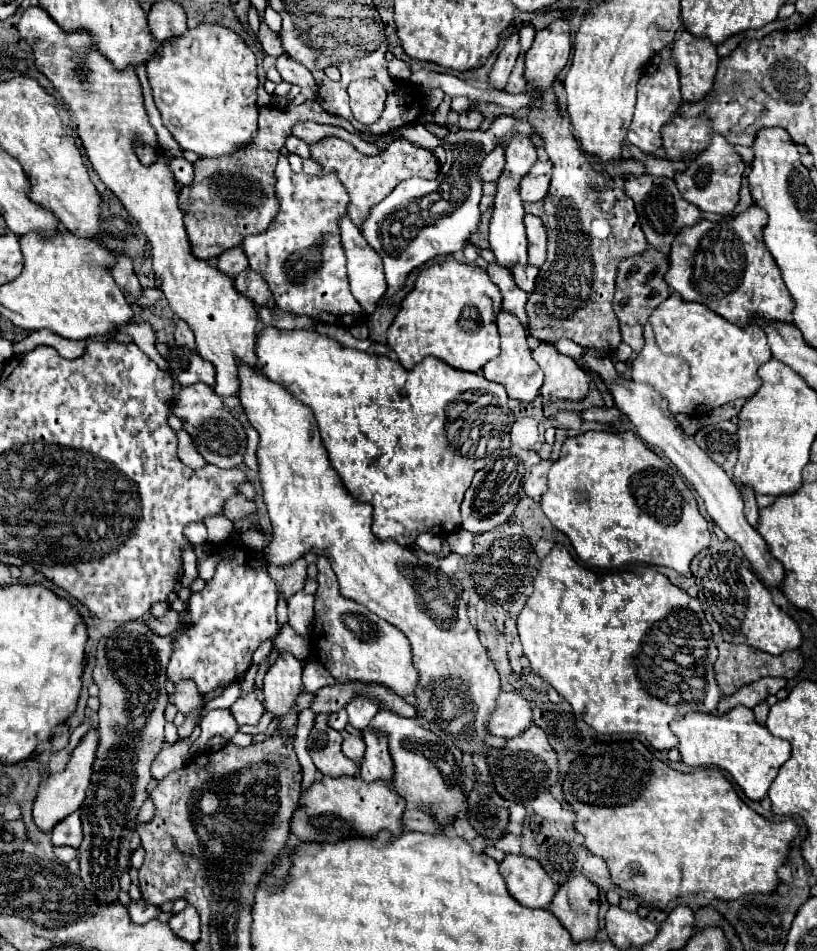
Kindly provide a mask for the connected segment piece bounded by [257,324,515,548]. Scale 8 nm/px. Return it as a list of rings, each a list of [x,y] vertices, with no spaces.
[[[267,324],[257,334],[257,358],[259,358],[263,374],[269,380],[285,386],[293,398],[303,400],[303,404],[313,410],[313,416],[315,416],[319,432],[321,432],[321,440],[323,440],[325,450],[329,454],[329,462],[335,468],[335,472],[339,474],[343,486],[347,488],[347,492],[355,500],[373,504],[373,526],[371,528],[373,528],[373,534],[379,540],[395,540],[397,544],[409,548],[409,546],[415,544],[417,536],[423,534],[423,532],[431,532],[435,536],[437,534],[439,536],[447,536],[453,530],[461,528],[461,512],[459,512],[459,508],[461,508],[463,496],[465,496],[475,472],[485,468],[485,464],[489,462],[493,452],[511,446],[509,434],[511,434],[511,426],[515,422],[515,416],[513,416],[511,408],[507,406],[507,398],[509,396],[507,396],[505,388],[501,384],[497,384],[497,382],[485,380],[485,376],[481,376],[481,374],[457,372],[457,368],[449,368],[449,364],[445,364],[443,360],[437,360],[433,356],[427,356],[413,370],[407,370],[397,360],[393,360],[389,356],[379,356],[379,354],[373,354],[373,352],[361,352],[361,350],[347,348],[347,346],[339,344],[337,340],[333,340],[333,338],[329,338],[325,334],[319,334],[315,330],[279,330],[279,328]]]

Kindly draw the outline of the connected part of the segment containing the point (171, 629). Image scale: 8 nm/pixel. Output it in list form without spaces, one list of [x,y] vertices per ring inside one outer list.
[[[169,610],[163,618],[149,616],[147,624],[153,628],[153,632],[157,632],[161,636],[165,636],[165,634],[175,634],[177,636],[177,632],[183,632],[183,616],[175,610]]]

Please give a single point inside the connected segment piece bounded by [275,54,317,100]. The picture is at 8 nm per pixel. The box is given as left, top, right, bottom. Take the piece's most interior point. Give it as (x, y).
(296, 74)

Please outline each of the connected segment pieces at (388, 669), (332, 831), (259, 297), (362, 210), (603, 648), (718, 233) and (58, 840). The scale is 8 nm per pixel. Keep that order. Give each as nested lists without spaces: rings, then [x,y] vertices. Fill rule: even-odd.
[[[325,556],[317,558],[317,582],[319,588],[315,592],[315,624],[311,644],[315,646],[315,654],[323,662],[323,666],[331,672],[331,676],[339,682],[345,680],[361,680],[361,682],[379,682],[389,686],[399,696],[409,696],[415,692],[419,684],[417,670],[413,668],[413,652],[409,648],[409,640],[399,628],[393,628],[387,620],[371,614],[365,606],[345,600],[339,592],[339,584],[331,564]],[[317,624],[321,626],[321,638],[317,644]]]
[[[323,776],[313,782],[305,800],[299,802],[291,820],[291,834],[305,844],[333,844],[353,836],[375,838],[381,830],[399,836],[403,834],[403,812],[405,800],[401,800],[401,796],[397,796],[397,792],[393,792],[383,780],[365,782],[359,776]]]
[[[245,270],[241,274],[235,276],[235,286],[241,294],[245,294],[247,298],[251,298],[257,306],[265,306],[265,308],[275,308],[275,300],[273,294],[269,292],[269,286],[265,284],[265,280],[253,272],[253,270]]]
[[[323,138],[317,144],[311,144],[311,158],[321,162],[325,172],[335,170],[341,178],[341,182],[345,184],[349,196],[351,196],[351,204],[349,204],[349,218],[353,220],[353,224],[357,224],[357,228],[361,228],[361,224],[365,222],[365,216],[369,216],[369,208],[373,208],[373,204],[379,204],[399,182],[419,176],[425,180],[435,180],[439,174],[439,160],[431,150],[425,150],[421,146],[415,146],[409,140],[395,140],[393,144],[387,146],[387,150],[383,150],[377,156],[365,156],[361,154],[357,148],[353,148],[349,142],[341,140],[341,138]]]
[[[555,544],[551,548],[551,552],[543,558],[539,574],[533,580],[533,586],[535,586],[535,590],[527,598],[527,604],[521,610],[519,620],[517,620],[523,652],[529,658],[533,672],[539,674],[545,682],[549,682],[571,704],[575,716],[581,718],[583,722],[587,722],[595,732],[599,732],[599,734],[623,734],[623,732],[635,734],[635,736],[645,738],[657,750],[669,750],[669,748],[677,746],[677,736],[673,736],[673,732],[669,728],[671,720],[675,720],[677,716],[683,716],[687,712],[713,712],[717,708],[717,702],[721,700],[721,690],[717,688],[717,684],[713,680],[713,664],[717,660],[717,646],[711,638],[709,622],[705,620],[703,610],[691,610],[687,606],[691,596],[685,590],[671,584],[671,580],[665,574],[657,572],[655,568],[647,568],[647,570],[641,570],[639,574],[623,570],[623,572],[599,576],[591,568],[577,564],[563,544]],[[693,678],[701,678],[701,684],[689,684]]]
[[[751,206],[725,222],[699,220],[683,228],[671,246],[669,272],[665,274],[667,284],[679,292],[683,300],[701,302],[737,326],[747,326],[755,314],[767,320],[793,320],[795,302],[763,244],[765,224],[767,214]]]
[[[73,812],[69,818],[61,820],[55,828],[53,828],[53,844],[55,846],[73,846],[79,848],[81,846],[81,836],[83,836],[83,828],[81,828],[81,812]]]

